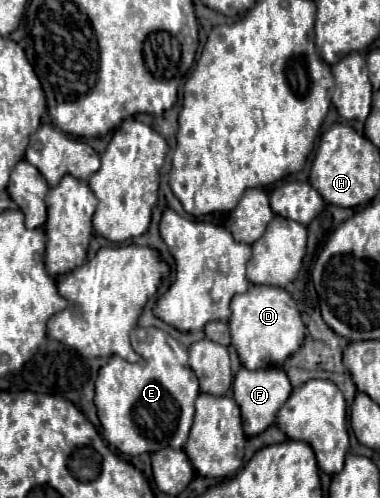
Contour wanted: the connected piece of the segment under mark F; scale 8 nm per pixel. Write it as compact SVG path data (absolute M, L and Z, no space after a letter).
M269 366L261 370L247 370L241 368L235 374L233 382L233 398L241 408L241 418L243 418L243 430L247 436L257 436L265 428L269 428L275 422L275 416L281 408L281 404L289 398L291 394L291 382L281 366Z

